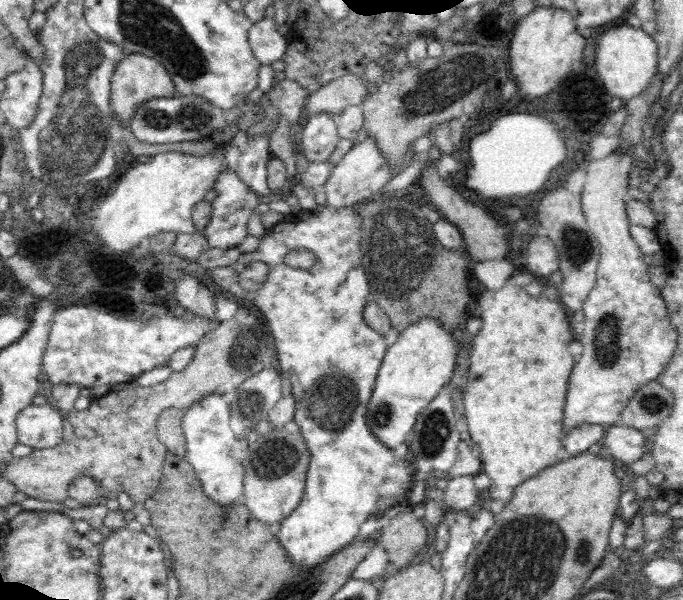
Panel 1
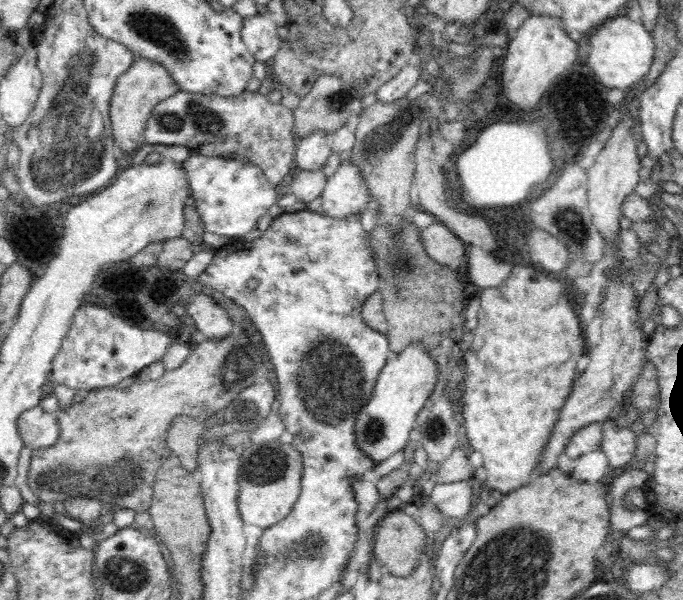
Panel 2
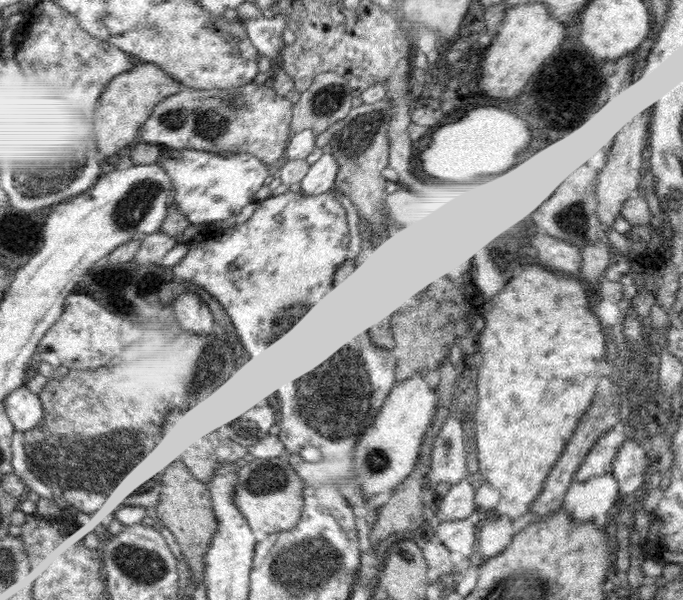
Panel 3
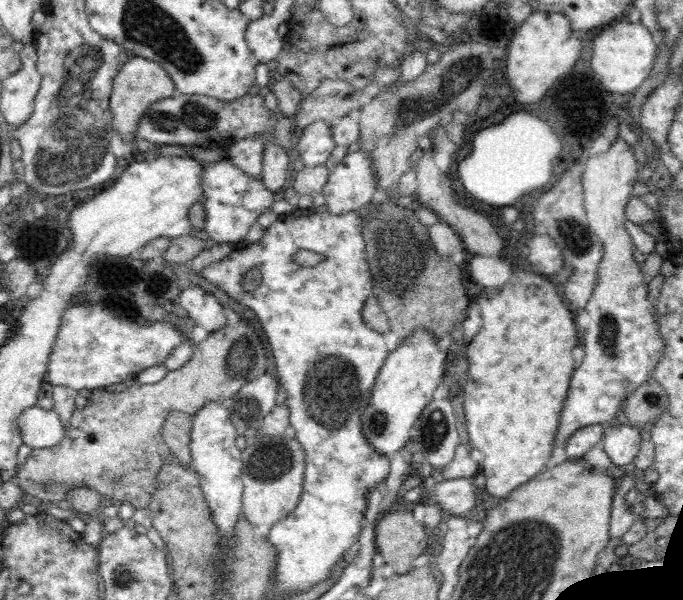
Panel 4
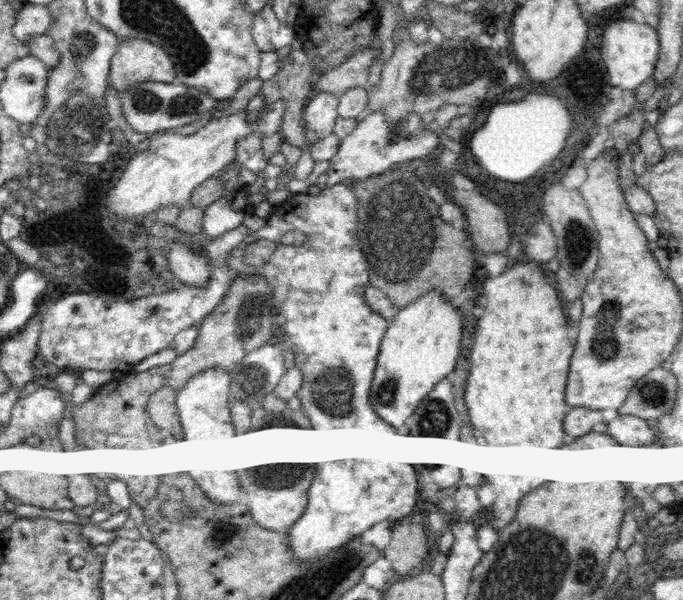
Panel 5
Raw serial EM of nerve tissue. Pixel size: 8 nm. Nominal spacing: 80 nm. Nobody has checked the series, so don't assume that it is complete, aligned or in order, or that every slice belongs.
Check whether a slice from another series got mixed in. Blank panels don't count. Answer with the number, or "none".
none

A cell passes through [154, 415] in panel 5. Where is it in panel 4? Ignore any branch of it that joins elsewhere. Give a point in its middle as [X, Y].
[176, 432]

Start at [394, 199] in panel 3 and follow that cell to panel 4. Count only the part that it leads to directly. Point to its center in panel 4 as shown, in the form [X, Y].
[447, 243]

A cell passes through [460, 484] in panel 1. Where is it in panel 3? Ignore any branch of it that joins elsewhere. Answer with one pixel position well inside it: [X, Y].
[460, 537]

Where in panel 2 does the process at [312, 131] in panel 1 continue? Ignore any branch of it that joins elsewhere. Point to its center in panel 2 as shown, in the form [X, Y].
[313, 151]

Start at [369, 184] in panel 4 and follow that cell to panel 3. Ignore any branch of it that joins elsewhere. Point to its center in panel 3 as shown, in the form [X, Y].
[319, 179]

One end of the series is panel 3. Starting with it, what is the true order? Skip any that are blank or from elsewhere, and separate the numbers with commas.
3, 2, 4, 1, 5

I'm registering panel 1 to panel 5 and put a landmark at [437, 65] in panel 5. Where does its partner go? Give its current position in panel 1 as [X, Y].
[437, 75]

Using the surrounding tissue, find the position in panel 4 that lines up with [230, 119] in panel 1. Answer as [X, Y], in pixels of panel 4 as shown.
[230, 119]

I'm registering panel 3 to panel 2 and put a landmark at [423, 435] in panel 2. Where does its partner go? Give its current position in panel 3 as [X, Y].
[433, 461]

